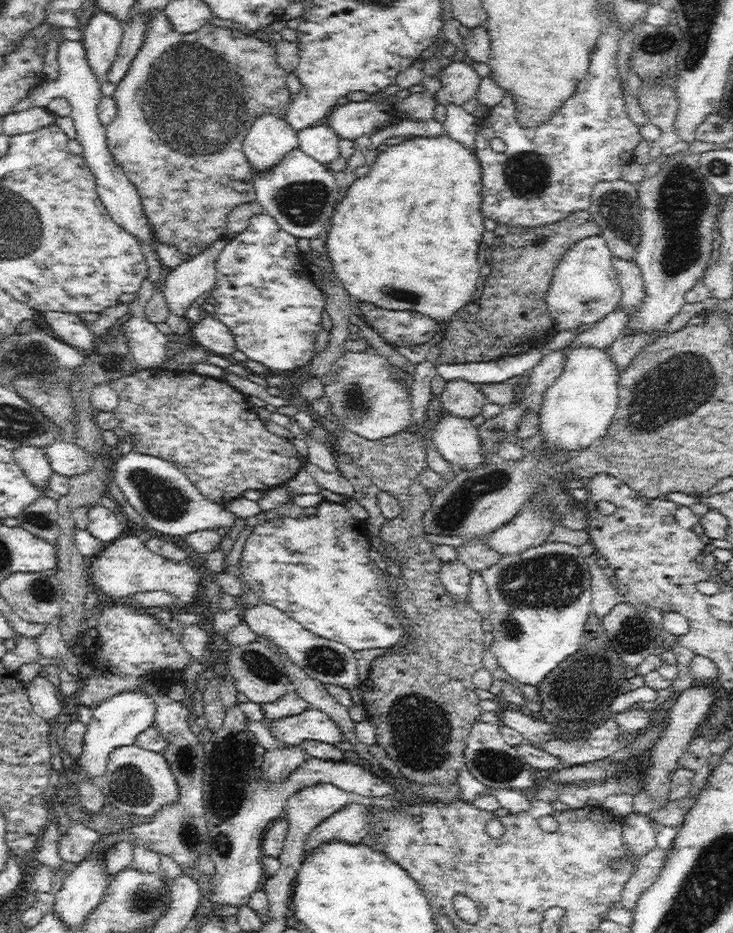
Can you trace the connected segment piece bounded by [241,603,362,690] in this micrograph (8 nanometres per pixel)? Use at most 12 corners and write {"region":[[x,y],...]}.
{"region":[[266,603],[241,618],[325,685],[362,684],[354,651]]}

